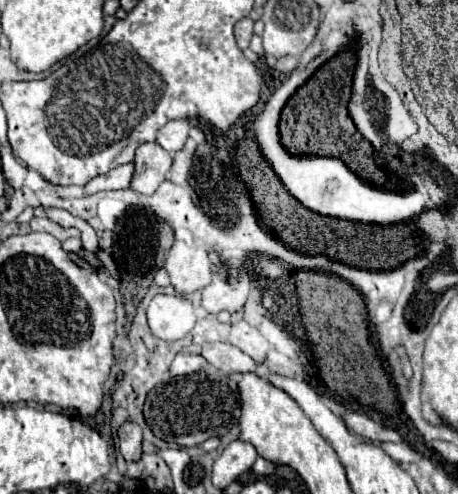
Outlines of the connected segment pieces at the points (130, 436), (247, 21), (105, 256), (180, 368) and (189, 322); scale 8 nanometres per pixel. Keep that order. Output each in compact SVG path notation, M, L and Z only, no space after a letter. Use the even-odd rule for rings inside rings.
M125 422L119 428L119 450L127 462L139 462L143 456L141 450L143 442L143 430L135 422Z
M241 18L235 24L235 38L237 38L237 44L239 44L241 50L245 50L249 46L251 36L253 36L253 20L251 18Z
M99 247L98 250L98 258L102 261L104 267L109 270L109 273L113 278L115 278L117 281L121 280L121 274L119 273L117 266L115 265L112 256L103 250L101 247Z
M179 352L175 360L171 362L171 374L173 376L183 376L183 374L195 374L197 370L203 368L203 358L199 354L185 354Z
M157 294L149 308L147 320L151 332L161 340L181 340L197 322L193 304L183 296Z

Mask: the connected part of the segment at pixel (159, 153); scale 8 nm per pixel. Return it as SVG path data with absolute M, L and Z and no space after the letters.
M145 142L135 154L135 176L131 188L141 194L153 194L173 164L173 154L157 142Z

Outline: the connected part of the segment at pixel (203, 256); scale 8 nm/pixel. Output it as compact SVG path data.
M177 240L167 254L165 268L177 292L195 292L211 282L209 252L197 242Z

